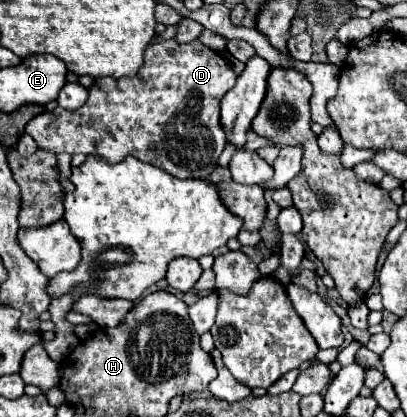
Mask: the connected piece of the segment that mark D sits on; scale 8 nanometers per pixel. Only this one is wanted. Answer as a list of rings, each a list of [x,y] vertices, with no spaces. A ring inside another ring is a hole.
[[[168,39],[168,41],[162,41],[162,43],[154,43],[146,49],[144,53],[144,65],[138,69],[138,75],[134,77],[122,77],[120,81],[112,79],[112,77],[102,77],[102,79],[96,79],[94,85],[90,87],[90,97],[88,101],[78,109],[78,111],[66,111],[62,107],[56,107],[54,111],[44,111],[40,113],[38,117],[34,117],[28,125],[26,125],[26,133],[32,135],[32,139],[36,141],[36,145],[44,151],[50,151],[54,155],[58,153],[82,153],[82,155],[96,155],[96,157],[104,157],[106,161],[110,163],[120,163],[124,157],[132,155],[136,159],[140,159],[142,163],[150,163],[150,165],[156,165],[164,171],[168,171],[170,175],[178,177],[178,179],[206,179],[218,165],[218,157],[222,155],[224,147],[226,147],[226,137],[224,137],[224,131],[222,131],[222,125],[220,125],[220,99],[222,95],[234,87],[236,83],[236,75],[234,71],[230,69],[230,65],[226,63],[226,59],[222,55],[218,55],[216,51],[208,49],[206,45],[202,45],[200,41],[190,41],[190,43],[176,43],[174,39]]]

